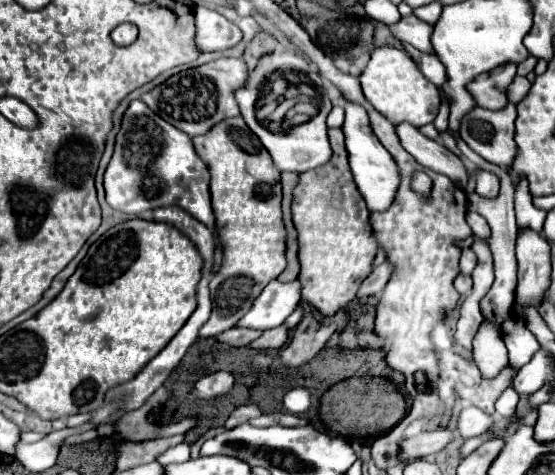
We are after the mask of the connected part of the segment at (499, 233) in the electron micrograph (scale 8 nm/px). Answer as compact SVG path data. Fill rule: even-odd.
M448 129L448 133L456 139L456 145L458 145L460 153L462 153L468 161L472 161L476 167L486 169L486 171L492 171L492 173L496 173L496 175L500 177L500 185L502 185L502 189L500 189L500 195L498 195L498 197L494 197L494 199L482 199L482 197L478 197L478 195L468 195L468 209L472 209L472 211L480 213L482 217L486 217L486 221L490 223L490 229L492 229L492 235L490 235L488 243L490 243L492 259L494 259L494 275L496 275L496 279L494 279L492 291L488 291L488 293L484 295L480 307L482 307L482 311L484 311L484 315L486 315L488 319L492 319L494 323L500 325L504 319L512 317L514 291L516 291L516 271L518 271L518 261L516 261L516 255L514 255L514 243L516 243L518 225L516 225L516 217L514 217L514 187L512 187L512 181L510 181L508 173L506 173L502 167L484 161L484 159L482 159L480 155L476 155L476 153L474 153L474 151L472 151L472 149L470 149L470 147L468 147L468 145L466 145L456 133L452 133L450 129Z

